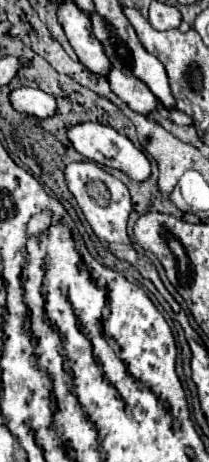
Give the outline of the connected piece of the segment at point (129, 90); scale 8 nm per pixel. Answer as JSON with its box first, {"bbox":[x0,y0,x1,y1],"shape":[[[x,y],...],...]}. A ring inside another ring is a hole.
{"bbox":[108,68,156,116],"shape":[[[112,68],[112,72],[108,74],[108,82],[112,92],[120,100],[124,100],[130,106],[130,110],[138,114],[146,114],[146,116],[156,110],[156,102],[154,102],[156,98],[154,94],[150,94],[150,88],[142,80],[134,76],[126,76],[120,70]]]}

